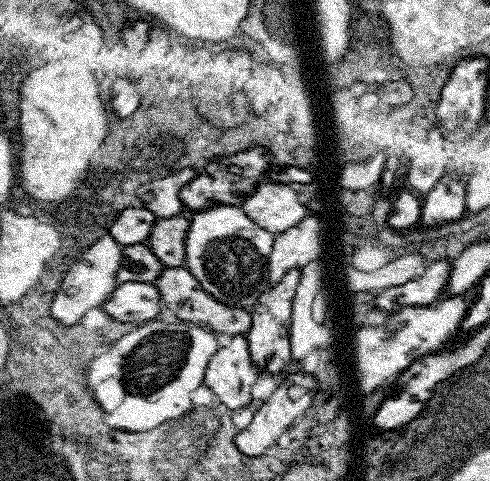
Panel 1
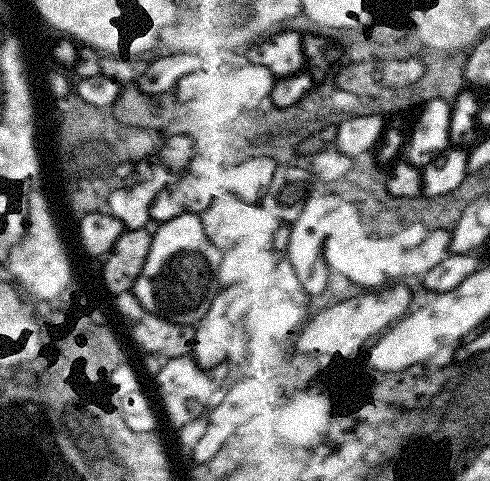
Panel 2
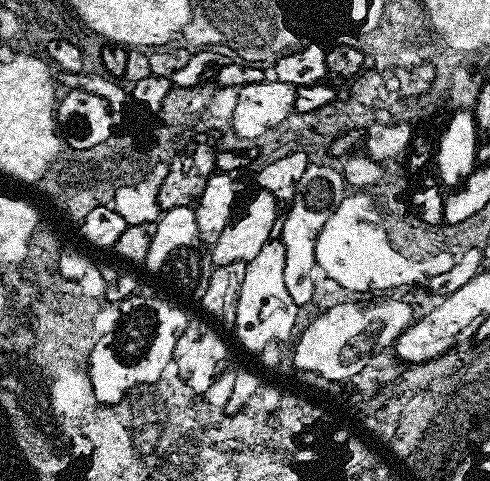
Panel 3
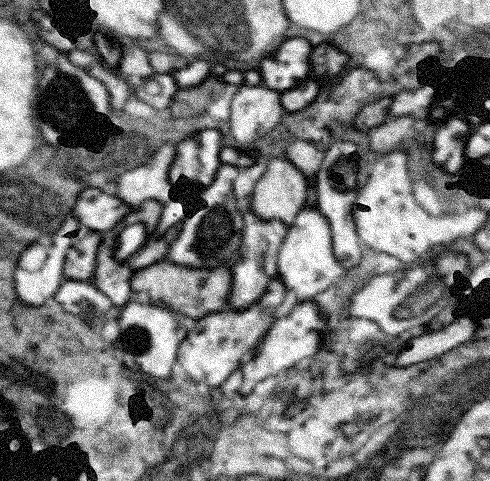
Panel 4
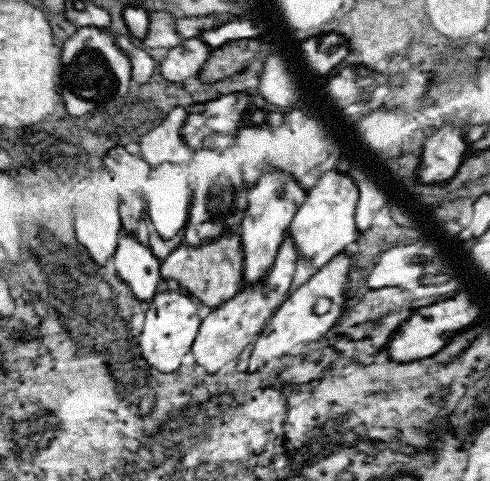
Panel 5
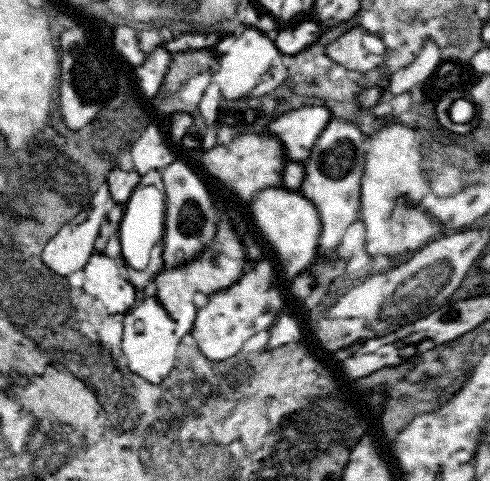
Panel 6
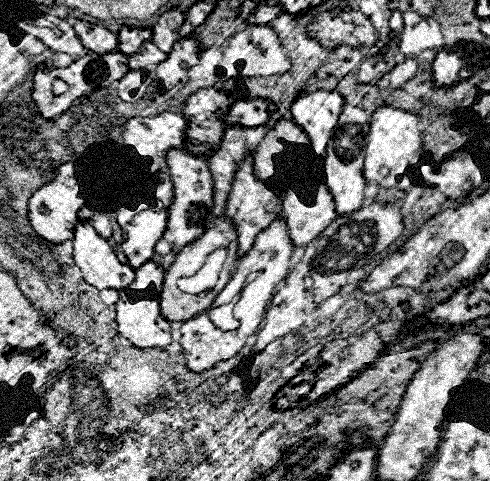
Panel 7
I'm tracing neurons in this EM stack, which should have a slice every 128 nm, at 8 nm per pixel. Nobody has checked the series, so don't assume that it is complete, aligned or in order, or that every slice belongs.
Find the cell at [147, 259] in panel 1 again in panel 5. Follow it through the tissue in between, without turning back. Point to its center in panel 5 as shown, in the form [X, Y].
[132, 205]

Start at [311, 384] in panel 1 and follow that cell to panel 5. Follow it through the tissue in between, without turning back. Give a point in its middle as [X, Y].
[290, 328]

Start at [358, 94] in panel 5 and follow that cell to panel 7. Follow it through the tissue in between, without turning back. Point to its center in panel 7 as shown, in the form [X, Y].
[329, 29]

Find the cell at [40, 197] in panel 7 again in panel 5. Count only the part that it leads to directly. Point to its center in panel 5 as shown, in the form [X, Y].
[98, 222]

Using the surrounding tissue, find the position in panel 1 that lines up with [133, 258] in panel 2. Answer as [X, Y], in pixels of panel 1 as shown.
[177, 238]

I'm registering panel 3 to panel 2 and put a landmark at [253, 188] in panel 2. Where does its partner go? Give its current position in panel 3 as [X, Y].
[278, 197]

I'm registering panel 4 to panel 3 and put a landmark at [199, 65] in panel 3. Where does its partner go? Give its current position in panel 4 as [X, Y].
[194, 78]

